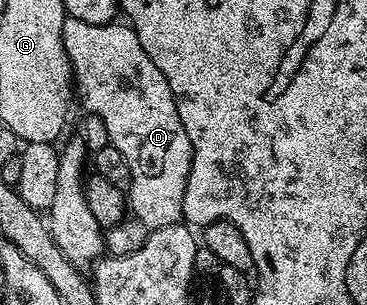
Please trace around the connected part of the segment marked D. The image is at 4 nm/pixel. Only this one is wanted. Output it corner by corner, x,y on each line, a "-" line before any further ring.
65,17
62,24
62,42
69,62
72,63
74,90
81,102
108,133
107,141
121,152
130,168
130,188
127,192
128,205
135,221
146,224
149,231
161,230
177,225
184,216
186,184
192,167
192,145
186,128
178,116
176,97
170,92
166,76
146,56
146,48
138,40
131,25
111,24
99,26
86,24
83,20

